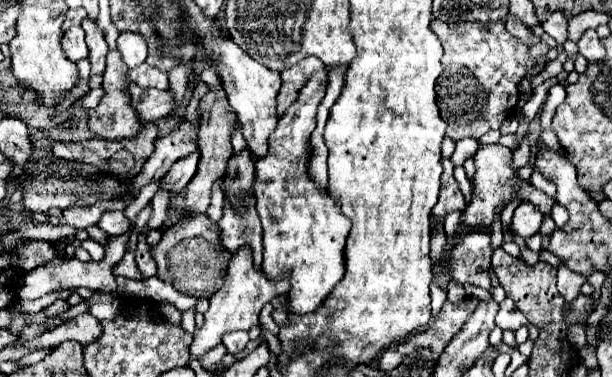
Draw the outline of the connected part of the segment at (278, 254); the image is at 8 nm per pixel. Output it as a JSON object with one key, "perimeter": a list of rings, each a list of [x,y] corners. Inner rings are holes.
{"perimeter":[[[327,68],[315,72],[299,92],[295,104],[279,118],[275,132],[269,136],[267,156],[255,162],[255,198],[257,212],[263,222],[263,272],[269,280],[289,276],[291,310],[297,314],[317,310],[325,296],[345,274],[343,248],[351,228],[351,220],[339,212],[339,204],[331,200],[327,188],[315,184],[309,176],[311,134],[315,130],[317,106],[327,88]]]}

